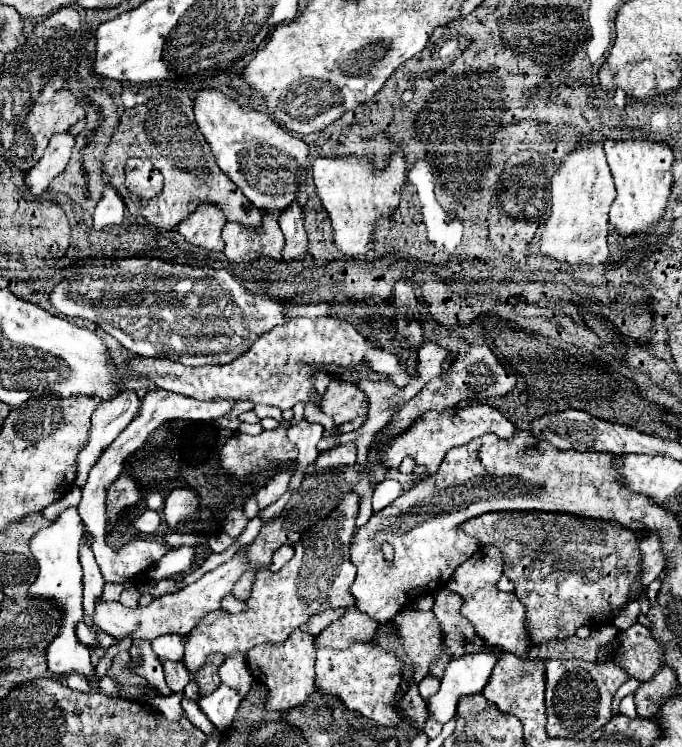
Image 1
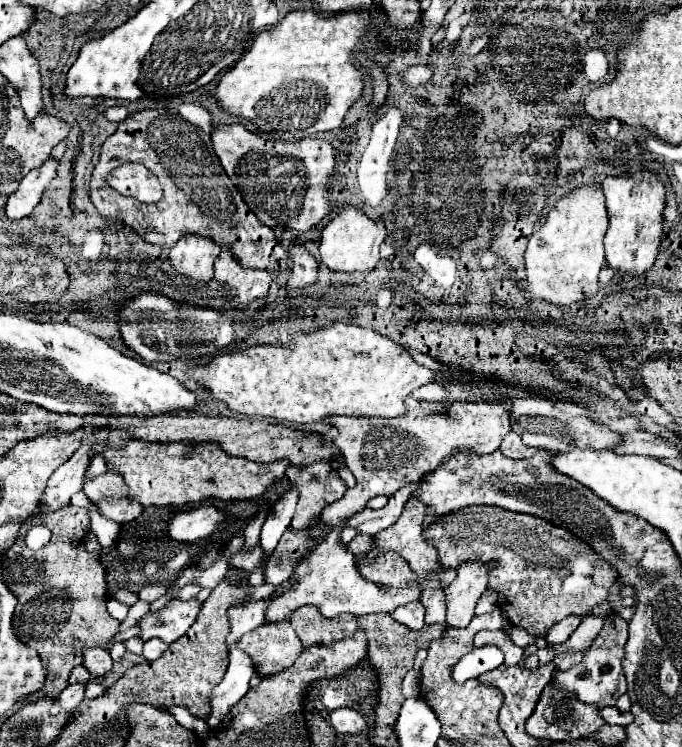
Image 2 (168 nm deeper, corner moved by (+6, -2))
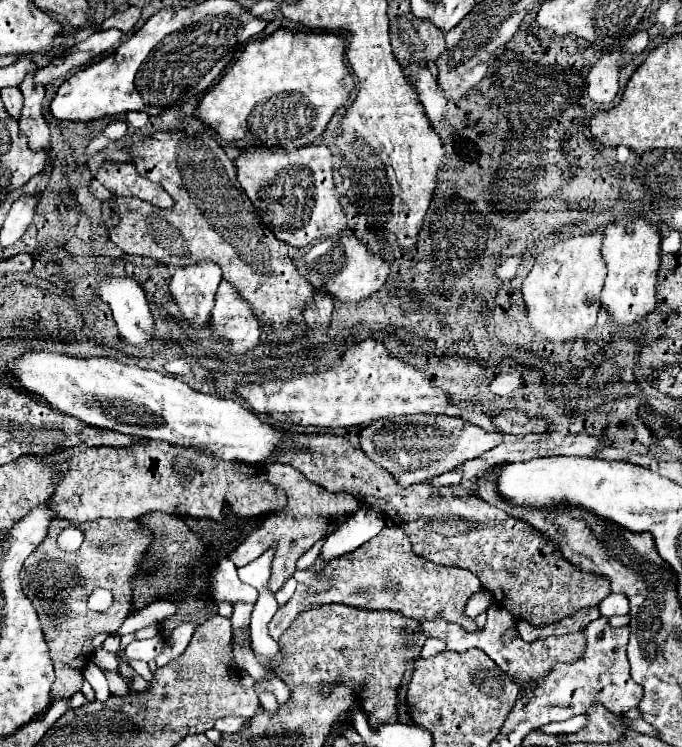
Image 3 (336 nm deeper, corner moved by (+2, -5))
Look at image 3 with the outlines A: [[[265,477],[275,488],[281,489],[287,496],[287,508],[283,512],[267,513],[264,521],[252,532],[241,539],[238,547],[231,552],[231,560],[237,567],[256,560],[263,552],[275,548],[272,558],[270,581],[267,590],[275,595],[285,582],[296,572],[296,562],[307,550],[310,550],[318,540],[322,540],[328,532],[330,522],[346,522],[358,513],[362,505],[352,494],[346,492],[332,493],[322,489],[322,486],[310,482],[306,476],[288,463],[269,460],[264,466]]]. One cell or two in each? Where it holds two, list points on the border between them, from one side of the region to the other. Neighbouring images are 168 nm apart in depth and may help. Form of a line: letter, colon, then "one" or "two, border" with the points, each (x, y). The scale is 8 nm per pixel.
A: one

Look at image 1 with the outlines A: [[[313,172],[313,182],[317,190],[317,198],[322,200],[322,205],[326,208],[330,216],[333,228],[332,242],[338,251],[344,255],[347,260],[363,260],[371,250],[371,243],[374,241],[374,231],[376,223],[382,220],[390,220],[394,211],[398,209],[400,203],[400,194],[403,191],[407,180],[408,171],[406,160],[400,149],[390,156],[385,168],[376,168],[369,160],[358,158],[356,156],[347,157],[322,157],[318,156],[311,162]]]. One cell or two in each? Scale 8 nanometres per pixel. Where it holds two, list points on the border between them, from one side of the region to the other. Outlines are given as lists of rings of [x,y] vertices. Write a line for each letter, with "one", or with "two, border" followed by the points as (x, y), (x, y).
A: one

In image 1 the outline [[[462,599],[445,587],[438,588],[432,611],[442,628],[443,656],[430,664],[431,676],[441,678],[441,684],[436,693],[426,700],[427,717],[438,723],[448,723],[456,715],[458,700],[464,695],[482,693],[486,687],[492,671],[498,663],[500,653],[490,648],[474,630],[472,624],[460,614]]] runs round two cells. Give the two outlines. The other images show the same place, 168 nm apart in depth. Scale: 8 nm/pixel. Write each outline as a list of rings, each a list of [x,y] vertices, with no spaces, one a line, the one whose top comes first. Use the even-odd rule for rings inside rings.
[[[445,587],[438,588],[432,611],[442,628],[443,656],[430,664],[431,676],[442,678],[449,661],[463,655],[490,649],[474,630],[472,624],[460,614],[462,599]]]
[[[490,648],[485,650],[485,652],[463,655],[449,661],[449,664],[444,669],[444,676],[441,678],[438,691],[428,697],[425,702],[427,717],[435,719],[442,725],[448,723],[456,715],[456,706],[461,696],[482,693],[499,658],[500,653]]]

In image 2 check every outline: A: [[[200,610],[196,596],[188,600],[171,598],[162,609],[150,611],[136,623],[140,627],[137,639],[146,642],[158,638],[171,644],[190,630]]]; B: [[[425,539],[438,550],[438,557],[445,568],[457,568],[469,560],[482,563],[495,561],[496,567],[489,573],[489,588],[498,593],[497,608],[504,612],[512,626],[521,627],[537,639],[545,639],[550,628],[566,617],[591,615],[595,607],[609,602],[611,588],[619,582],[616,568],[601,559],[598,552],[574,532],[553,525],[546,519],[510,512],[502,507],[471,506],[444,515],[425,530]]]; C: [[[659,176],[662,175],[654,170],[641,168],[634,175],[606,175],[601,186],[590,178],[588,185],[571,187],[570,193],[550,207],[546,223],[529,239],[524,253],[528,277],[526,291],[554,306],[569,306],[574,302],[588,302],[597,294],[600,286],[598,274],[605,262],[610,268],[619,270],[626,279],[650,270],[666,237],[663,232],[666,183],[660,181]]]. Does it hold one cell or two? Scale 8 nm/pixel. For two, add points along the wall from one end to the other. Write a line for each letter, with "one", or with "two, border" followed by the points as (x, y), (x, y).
A: one
B: one
C: two, border (601, 186), (608, 216), (608, 225), (602, 240), (605, 261)

